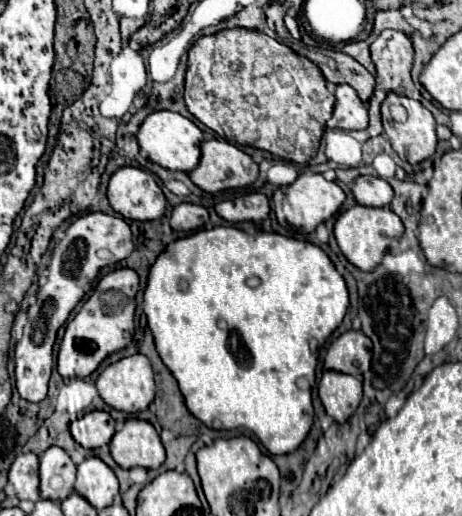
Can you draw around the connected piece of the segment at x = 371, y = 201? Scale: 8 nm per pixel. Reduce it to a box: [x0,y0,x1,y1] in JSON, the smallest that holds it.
[354,176,394,206]

